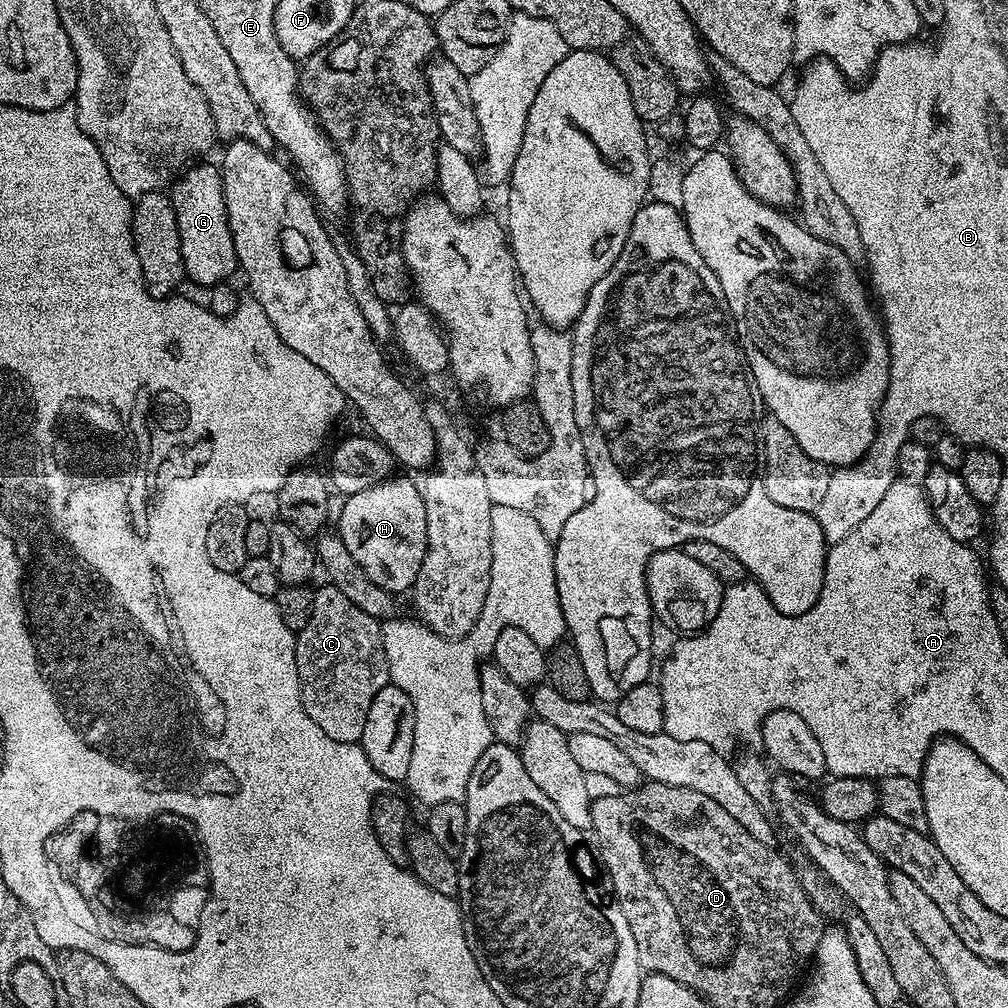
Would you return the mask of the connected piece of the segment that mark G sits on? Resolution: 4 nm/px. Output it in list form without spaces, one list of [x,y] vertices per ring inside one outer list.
[[[196,162],[185,167],[178,179],[171,185],[170,199],[174,214],[178,218],[178,238],[182,246],[184,275],[189,281],[201,284],[204,290],[223,284],[228,276],[237,275],[238,265],[234,238],[230,234],[230,222],[224,201],[224,183],[220,169],[215,163]]]

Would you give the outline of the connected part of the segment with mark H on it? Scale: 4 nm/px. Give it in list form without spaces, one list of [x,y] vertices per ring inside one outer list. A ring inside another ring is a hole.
[[[389,478],[373,488],[347,497],[342,506],[338,534],[350,550],[350,558],[366,570],[367,576],[382,590],[393,594],[407,593],[422,570],[428,549],[426,506],[417,481]]]

